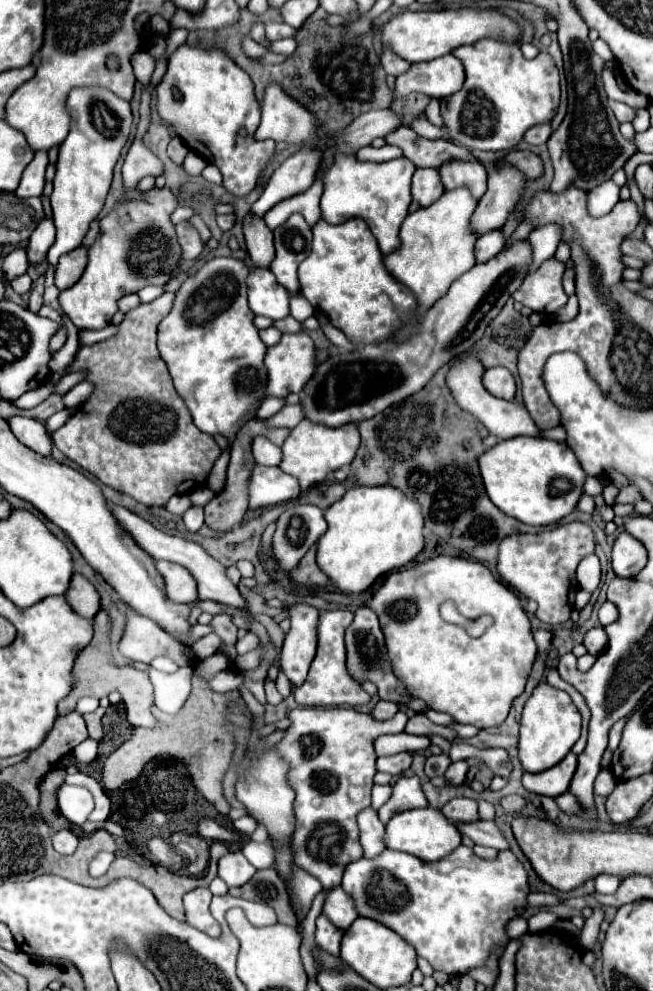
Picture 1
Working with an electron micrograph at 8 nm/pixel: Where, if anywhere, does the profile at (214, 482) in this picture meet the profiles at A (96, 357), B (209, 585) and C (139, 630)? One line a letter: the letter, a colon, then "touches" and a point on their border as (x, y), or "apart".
A: touches (212, 467)
B: apart
C: apart

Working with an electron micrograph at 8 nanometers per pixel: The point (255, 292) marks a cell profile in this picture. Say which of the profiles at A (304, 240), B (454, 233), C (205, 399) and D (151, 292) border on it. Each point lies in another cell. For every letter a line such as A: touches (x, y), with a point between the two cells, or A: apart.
A: touches (277, 280)
B: apart
C: touches (246, 294)
D: apart

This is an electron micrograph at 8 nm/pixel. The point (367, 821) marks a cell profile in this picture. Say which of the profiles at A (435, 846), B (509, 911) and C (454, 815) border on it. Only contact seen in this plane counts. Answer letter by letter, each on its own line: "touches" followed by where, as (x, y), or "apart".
A: touches (384, 836)
B: touches (374, 857)
C: apart

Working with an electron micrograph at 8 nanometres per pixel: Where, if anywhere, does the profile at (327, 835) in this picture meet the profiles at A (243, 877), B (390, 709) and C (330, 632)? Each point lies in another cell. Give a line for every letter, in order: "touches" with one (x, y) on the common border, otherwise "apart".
A: apart
B: touches (386, 718)
C: touches (327, 707)

